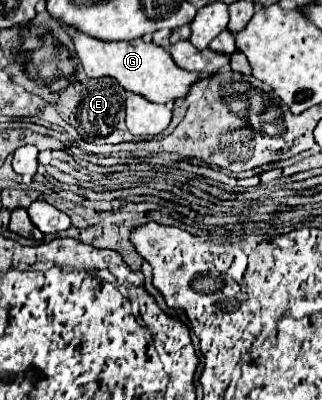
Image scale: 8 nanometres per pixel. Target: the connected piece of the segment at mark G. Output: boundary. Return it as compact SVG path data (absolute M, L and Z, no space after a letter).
M77 31L75 39L75 49L77 57L81 59L81 65L87 73L87 77L101 79L101 77L111 77L115 79L125 91L137 93L153 103L171 103L175 99L183 99L191 85L199 81L199 75L187 75L187 71L179 69L171 55L155 45L155 43L145 43L143 39L133 39L133 41L99 41L89 35L83 35Z

